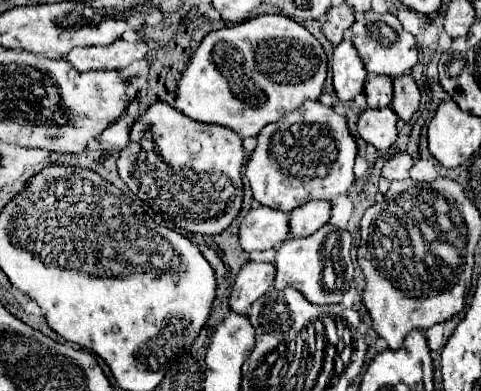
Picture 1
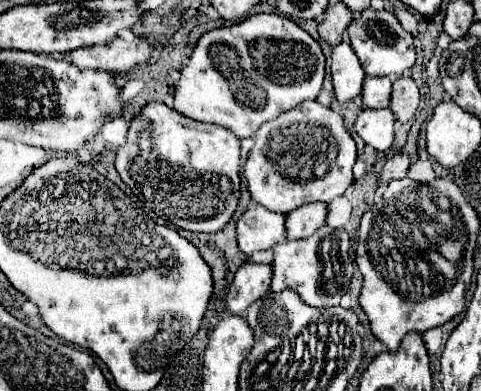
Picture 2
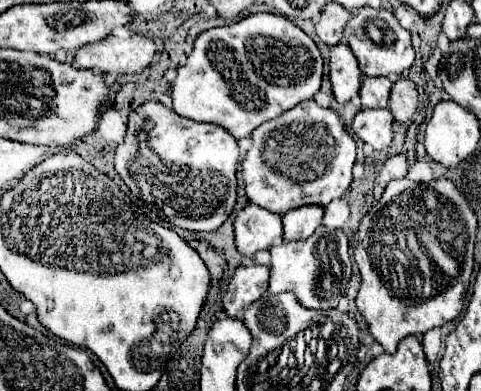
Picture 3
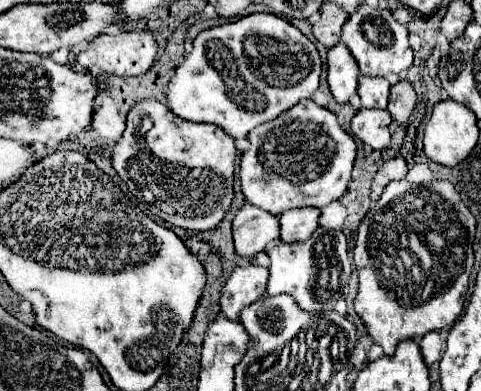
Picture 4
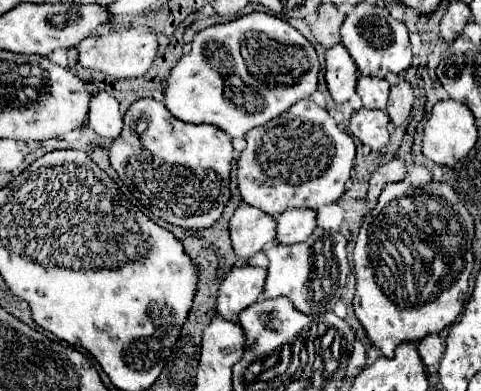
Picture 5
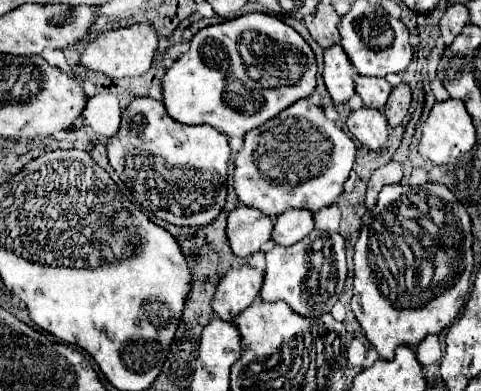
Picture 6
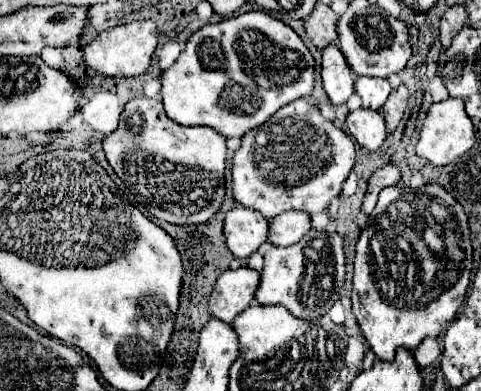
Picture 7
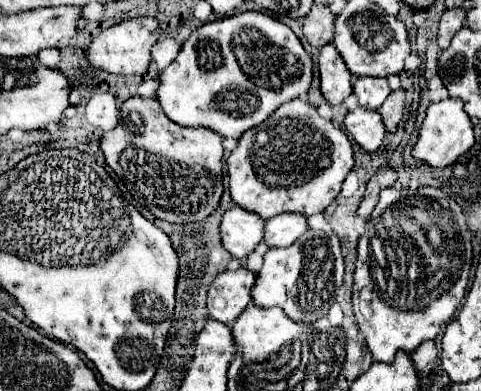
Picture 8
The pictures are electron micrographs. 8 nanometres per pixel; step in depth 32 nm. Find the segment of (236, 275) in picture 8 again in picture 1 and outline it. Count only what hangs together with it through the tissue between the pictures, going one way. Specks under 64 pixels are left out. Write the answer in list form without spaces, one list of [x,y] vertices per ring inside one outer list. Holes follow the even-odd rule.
[[[246,262],[232,286],[230,306],[238,314],[248,314],[254,300],[264,296],[272,288],[276,266],[270,262]]]

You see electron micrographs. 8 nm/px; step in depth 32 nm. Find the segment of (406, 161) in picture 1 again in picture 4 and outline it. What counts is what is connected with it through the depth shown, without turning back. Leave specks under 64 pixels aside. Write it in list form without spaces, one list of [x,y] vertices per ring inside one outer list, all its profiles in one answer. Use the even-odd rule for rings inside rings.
[[[396,156],[396,158],[392,158],[392,160],[384,162],[384,166],[376,172],[374,182],[372,182],[372,194],[370,194],[372,202],[376,202],[376,200],[380,198],[382,190],[386,188],[386,184],[388,184],[388,182],[404,178],[404,176],[406,176],[406,172],[408,172],[408,166],[406,166],[406,160],[404,160],[402,156]]]

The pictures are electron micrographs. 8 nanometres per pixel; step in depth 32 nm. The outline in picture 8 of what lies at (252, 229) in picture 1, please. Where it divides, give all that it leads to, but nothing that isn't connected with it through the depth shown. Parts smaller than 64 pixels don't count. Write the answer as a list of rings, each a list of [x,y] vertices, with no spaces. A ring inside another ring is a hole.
[[[232,206],[222,218],[222,244],[236,258],[246,258],[264,240],[264,220],[254,212]]]

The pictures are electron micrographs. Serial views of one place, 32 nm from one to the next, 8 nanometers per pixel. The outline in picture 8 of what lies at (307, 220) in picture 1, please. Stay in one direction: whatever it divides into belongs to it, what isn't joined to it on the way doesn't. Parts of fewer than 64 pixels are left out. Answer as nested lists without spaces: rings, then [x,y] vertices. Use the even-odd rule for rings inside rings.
[[[286,212],[266,220],[264,242],[268,246],[290,246],[308,230],[308,218],[296,212]]]

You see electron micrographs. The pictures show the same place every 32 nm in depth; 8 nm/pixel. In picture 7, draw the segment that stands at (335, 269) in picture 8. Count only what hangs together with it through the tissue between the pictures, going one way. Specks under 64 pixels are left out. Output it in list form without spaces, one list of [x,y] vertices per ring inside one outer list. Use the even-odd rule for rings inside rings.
[[[310,230],[300,242],[282,248],[274,246],[264,254],[264,270],[256,300],[260,304],[284,304],[290,314],[302,320],[316,320],[324,316],[340,296],[346,276],[344,240],[340,234],[328,234],[322,230]]]

